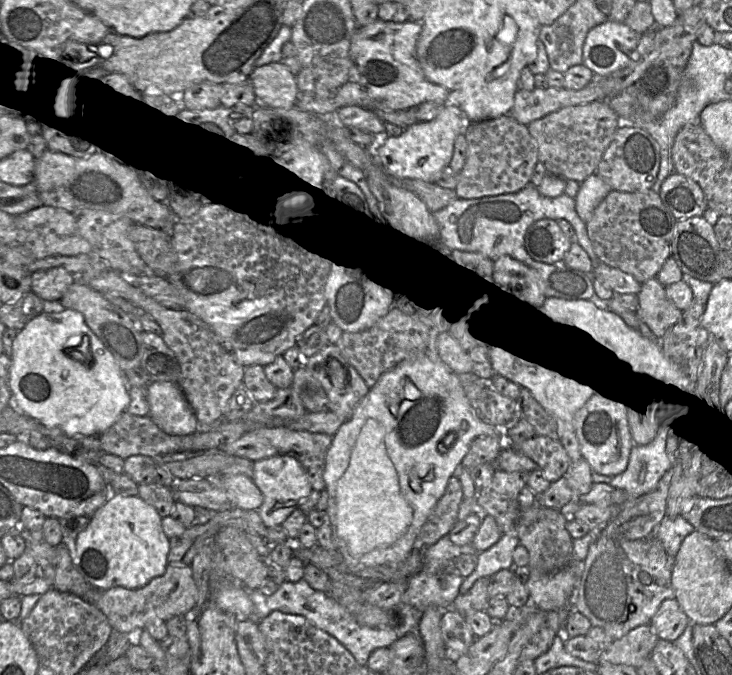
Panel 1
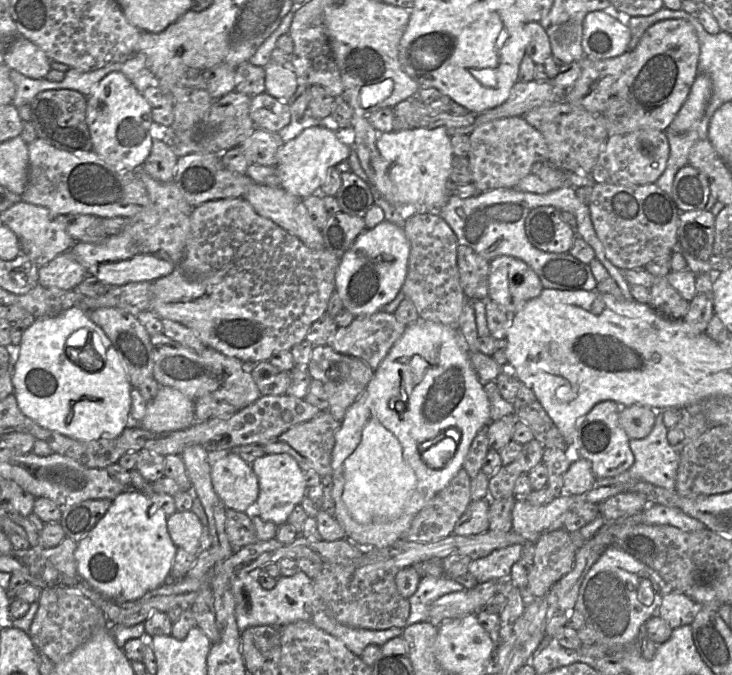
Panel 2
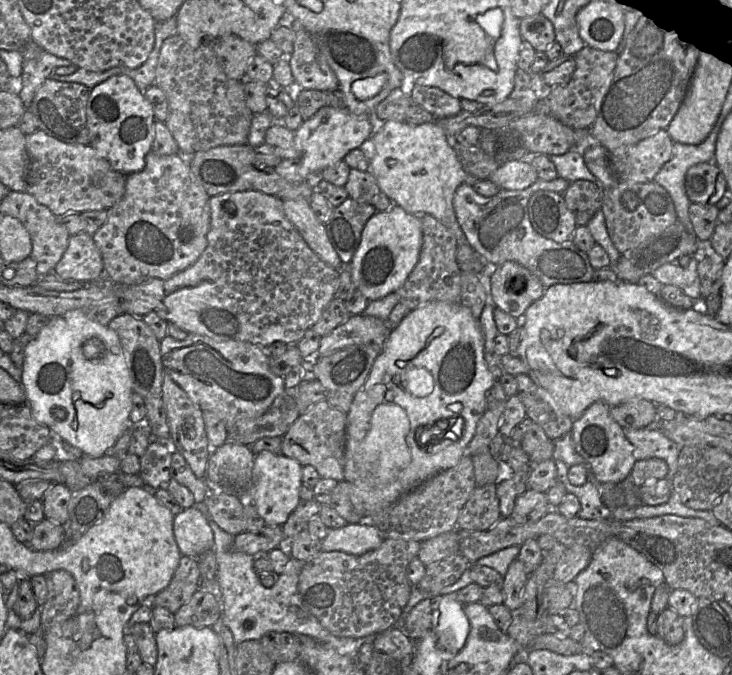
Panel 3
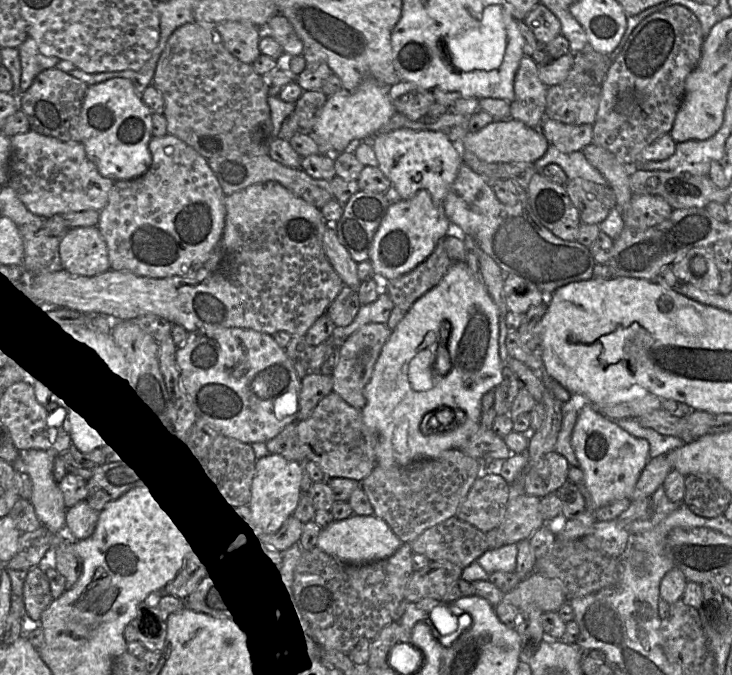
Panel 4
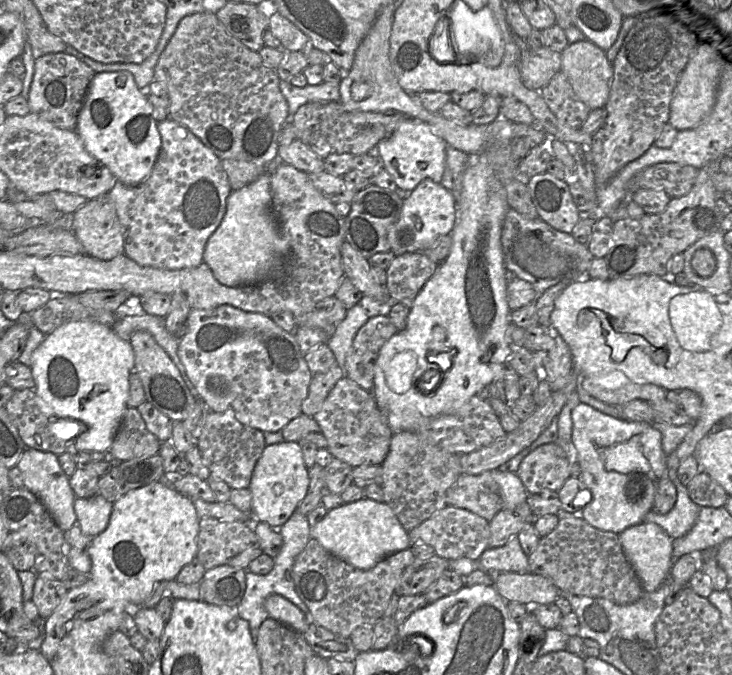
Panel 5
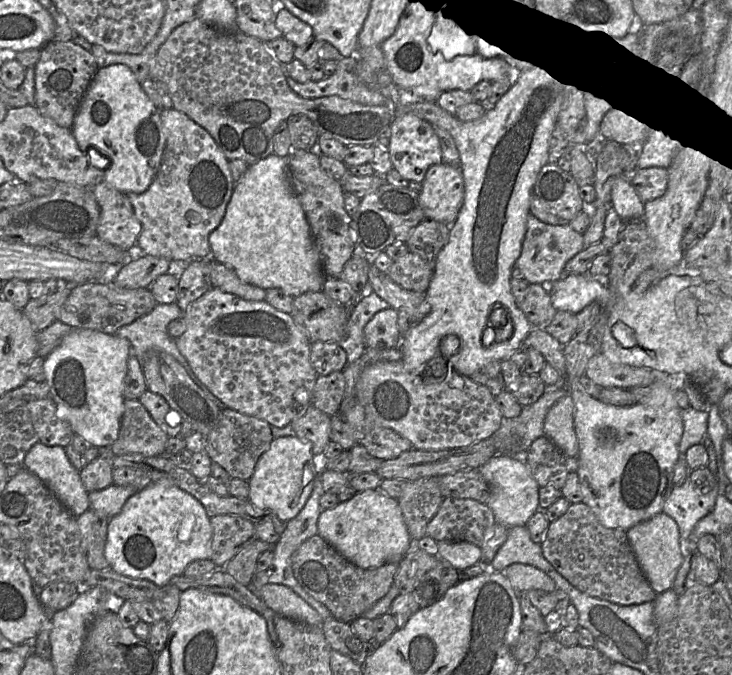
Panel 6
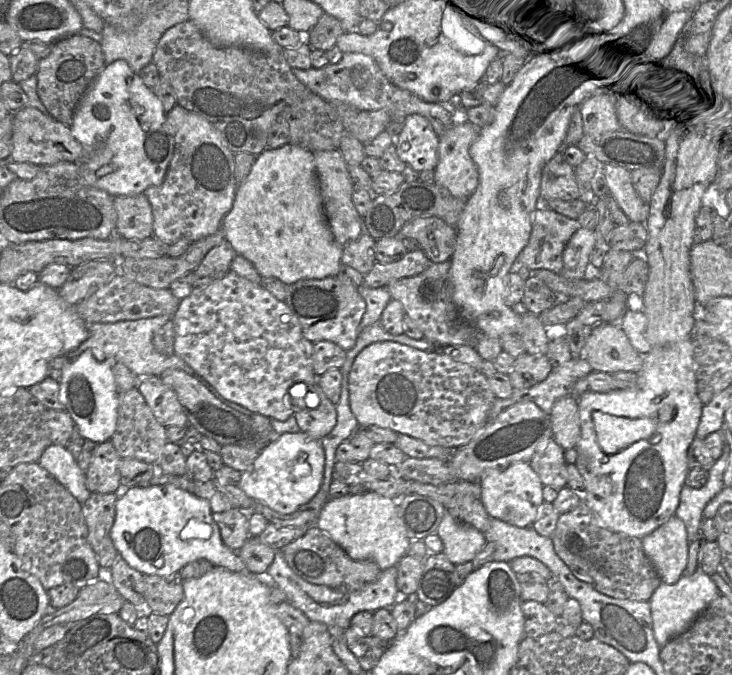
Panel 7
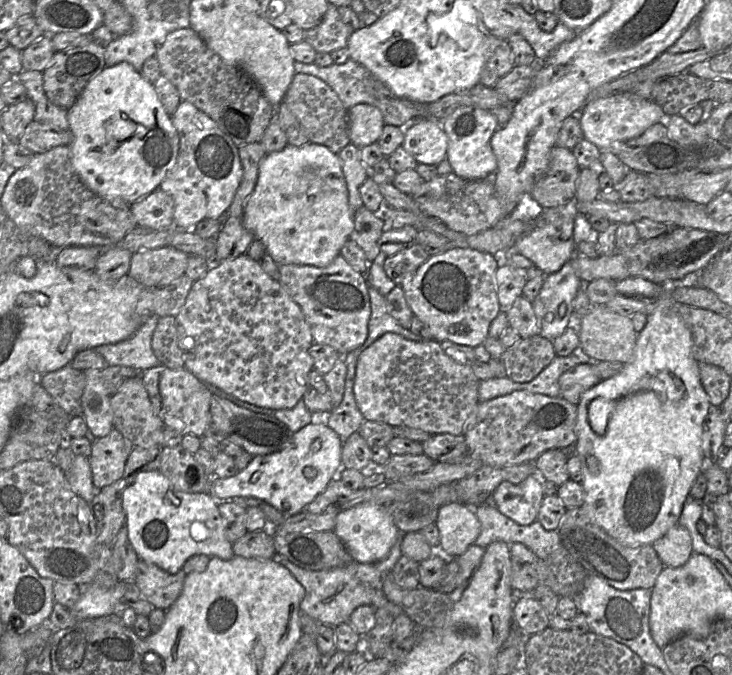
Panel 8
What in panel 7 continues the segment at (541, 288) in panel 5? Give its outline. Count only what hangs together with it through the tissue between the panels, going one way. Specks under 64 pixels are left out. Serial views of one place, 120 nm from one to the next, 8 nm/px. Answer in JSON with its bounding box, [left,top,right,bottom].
[515,206,581,274]

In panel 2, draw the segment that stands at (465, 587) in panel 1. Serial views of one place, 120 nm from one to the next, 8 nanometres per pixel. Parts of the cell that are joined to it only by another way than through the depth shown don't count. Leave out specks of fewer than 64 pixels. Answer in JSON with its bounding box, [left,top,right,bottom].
[469,544,522,584]

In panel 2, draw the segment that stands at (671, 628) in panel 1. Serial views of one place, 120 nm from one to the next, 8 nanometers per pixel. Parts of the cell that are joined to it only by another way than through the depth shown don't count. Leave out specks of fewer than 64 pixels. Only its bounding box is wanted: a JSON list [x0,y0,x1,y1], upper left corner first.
[655,592,700,629]

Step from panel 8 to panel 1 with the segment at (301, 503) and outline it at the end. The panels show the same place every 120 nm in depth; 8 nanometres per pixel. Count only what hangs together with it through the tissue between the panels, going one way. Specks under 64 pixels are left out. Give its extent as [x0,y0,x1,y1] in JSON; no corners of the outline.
[252,455,312,528]

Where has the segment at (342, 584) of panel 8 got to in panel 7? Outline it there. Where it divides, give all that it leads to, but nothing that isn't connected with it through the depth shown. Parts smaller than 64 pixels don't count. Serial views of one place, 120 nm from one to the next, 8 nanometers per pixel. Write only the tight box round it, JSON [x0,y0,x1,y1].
[267,551,400,632]

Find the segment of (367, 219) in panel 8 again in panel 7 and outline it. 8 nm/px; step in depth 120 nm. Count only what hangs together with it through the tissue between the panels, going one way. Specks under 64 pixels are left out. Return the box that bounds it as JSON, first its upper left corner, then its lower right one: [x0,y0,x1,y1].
[341,232,376,276]

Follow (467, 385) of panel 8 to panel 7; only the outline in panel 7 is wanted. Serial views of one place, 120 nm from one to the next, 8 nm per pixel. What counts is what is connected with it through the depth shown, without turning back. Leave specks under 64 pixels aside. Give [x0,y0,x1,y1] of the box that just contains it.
[348,341,496,449]

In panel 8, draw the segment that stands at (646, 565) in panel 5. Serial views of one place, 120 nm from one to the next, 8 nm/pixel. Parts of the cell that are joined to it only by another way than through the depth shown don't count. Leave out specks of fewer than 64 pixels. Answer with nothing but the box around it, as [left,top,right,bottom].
[652,524,693,567]

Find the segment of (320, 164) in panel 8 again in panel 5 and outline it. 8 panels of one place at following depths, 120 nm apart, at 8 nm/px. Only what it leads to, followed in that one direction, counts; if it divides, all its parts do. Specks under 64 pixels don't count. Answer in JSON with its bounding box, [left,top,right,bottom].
[203,172,280,286]

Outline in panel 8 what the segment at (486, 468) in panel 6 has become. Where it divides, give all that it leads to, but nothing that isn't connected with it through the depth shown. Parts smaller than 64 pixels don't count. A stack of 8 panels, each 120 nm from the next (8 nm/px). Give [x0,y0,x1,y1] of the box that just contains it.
[491,474,544,525]

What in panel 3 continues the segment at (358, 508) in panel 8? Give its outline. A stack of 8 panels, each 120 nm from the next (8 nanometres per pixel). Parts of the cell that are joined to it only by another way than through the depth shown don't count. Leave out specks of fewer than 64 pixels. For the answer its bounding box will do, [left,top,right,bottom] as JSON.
[320,523,386,555]

